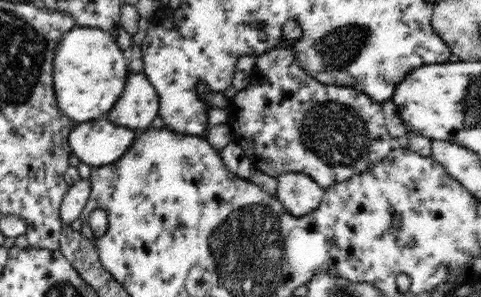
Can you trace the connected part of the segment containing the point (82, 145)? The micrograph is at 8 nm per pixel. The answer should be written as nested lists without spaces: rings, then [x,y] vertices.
[[[105,117],[72,126],[67,136],[70,155],[86,166],[114,164],[130,148],[137,132],[110,123]]]

